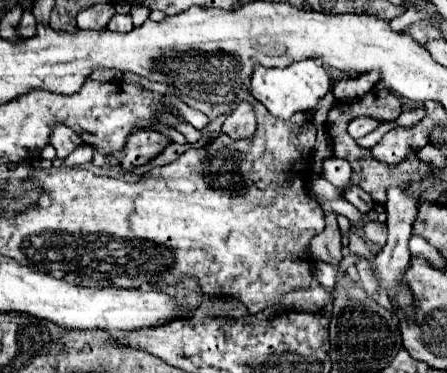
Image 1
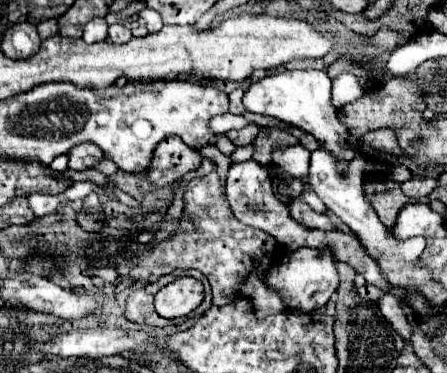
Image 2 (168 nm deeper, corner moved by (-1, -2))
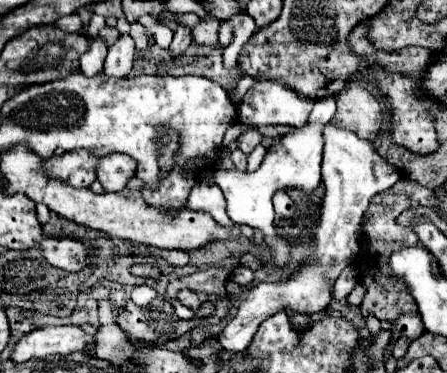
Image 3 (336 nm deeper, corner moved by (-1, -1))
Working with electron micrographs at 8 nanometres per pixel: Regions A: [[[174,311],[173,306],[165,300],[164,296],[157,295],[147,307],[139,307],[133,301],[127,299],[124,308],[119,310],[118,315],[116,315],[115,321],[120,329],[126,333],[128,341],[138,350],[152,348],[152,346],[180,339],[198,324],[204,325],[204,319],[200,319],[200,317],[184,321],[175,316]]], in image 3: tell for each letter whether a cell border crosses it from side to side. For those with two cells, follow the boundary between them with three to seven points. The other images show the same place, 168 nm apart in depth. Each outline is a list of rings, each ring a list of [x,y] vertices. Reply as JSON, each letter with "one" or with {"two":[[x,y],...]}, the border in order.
{"A":"one"}

